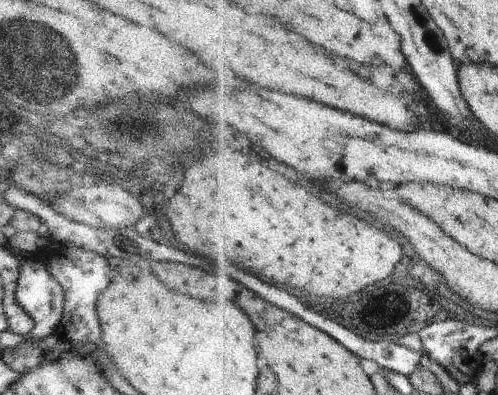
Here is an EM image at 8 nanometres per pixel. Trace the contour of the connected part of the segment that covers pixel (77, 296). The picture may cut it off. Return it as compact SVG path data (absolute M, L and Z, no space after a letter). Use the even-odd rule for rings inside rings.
M76 246L66 247L62 248L62 256L60 254L52 256L50 262L45 265L46 271L58 280L65 292L63 316L60 320L60 323L66 326L64 340L74 347L85 343L99 345L102 330L97 314L97 301L114 279L117 264L109 265L109 263L115 262L111 262L96 252Z

